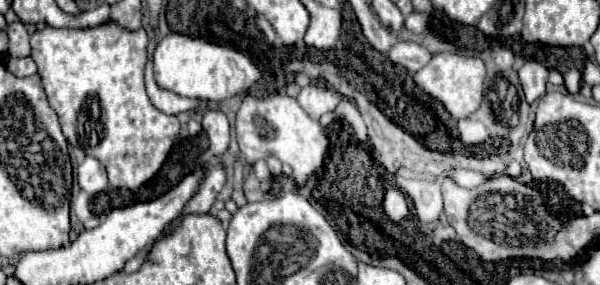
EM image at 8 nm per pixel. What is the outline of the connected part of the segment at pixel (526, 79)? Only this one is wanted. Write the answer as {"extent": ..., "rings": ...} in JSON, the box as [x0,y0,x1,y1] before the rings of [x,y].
{"extent":[519,61,549,105],"rings":[[[525,61],[525,65],[519,69],[521,87],[523,87],[523,93],[525,93],[525,101],[529,105],[545,95],[547,77],[549,77],[549,71],[537,61]]]}

